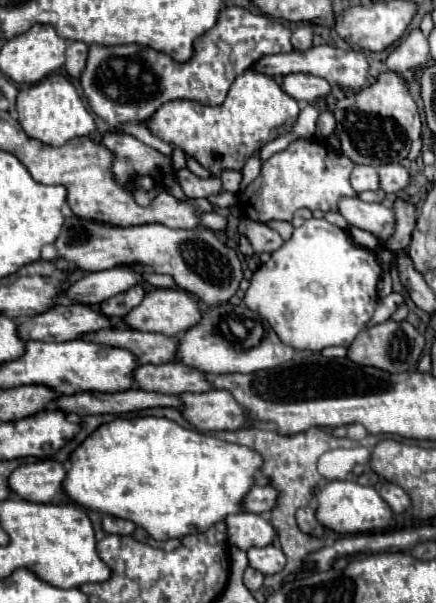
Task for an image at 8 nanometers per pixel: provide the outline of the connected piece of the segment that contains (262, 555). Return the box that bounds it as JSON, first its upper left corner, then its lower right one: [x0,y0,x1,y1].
[248,545,286,575]

